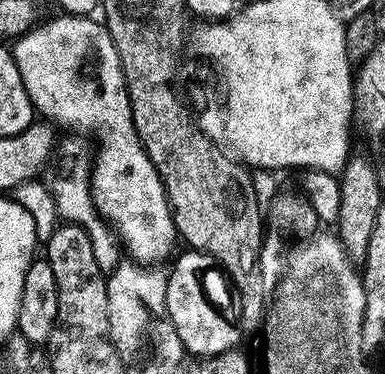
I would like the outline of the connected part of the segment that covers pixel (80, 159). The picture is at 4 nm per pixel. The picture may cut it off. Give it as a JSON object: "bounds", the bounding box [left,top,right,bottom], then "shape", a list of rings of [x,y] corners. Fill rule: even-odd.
{"bounds":[47,135,121,273],"shape":[[[75,135],[60,142],[57,155],[60,155],[57,163],[60,167],[55,175],[48,181],[47,186],[54,197],[57,214],[66,222],[77,223],[86,229],[90,235],[90,241],[93,242],[94,256],[97,258],[97,265],[105,273],[114,271],[120,264],[121,256],[120,246],[117,244],[114,232],[110,230],[108,224],[102,219],[92,201],[91,193],[91,167],[94,163],[94,146],[88,139]]]}

